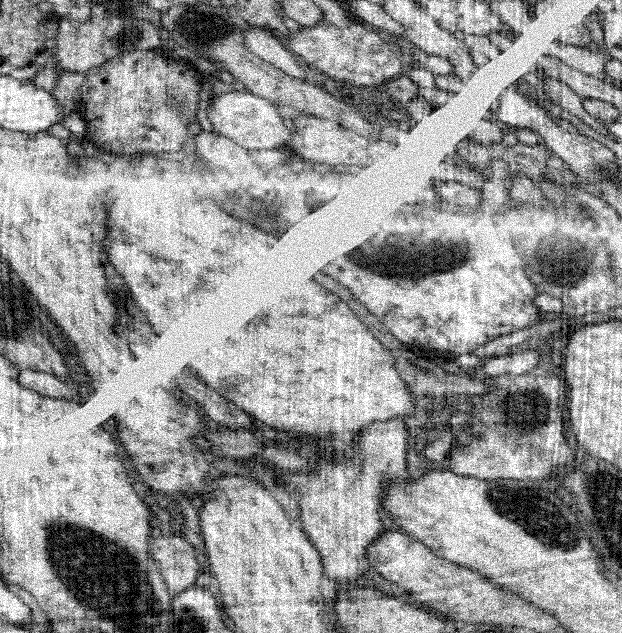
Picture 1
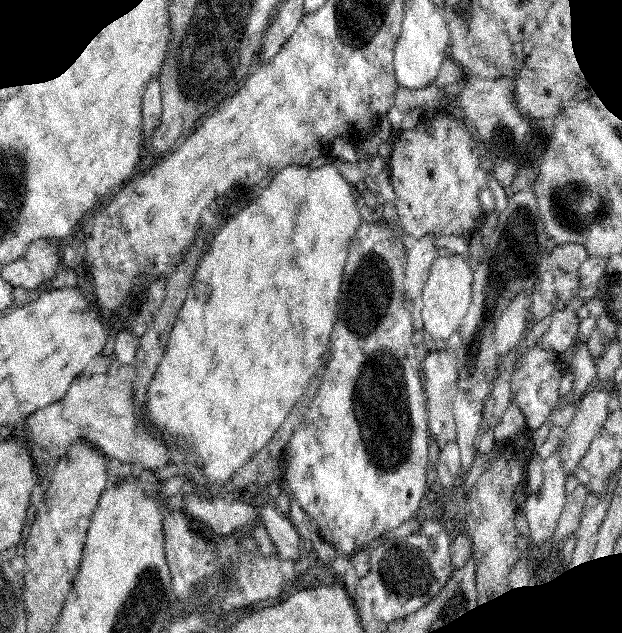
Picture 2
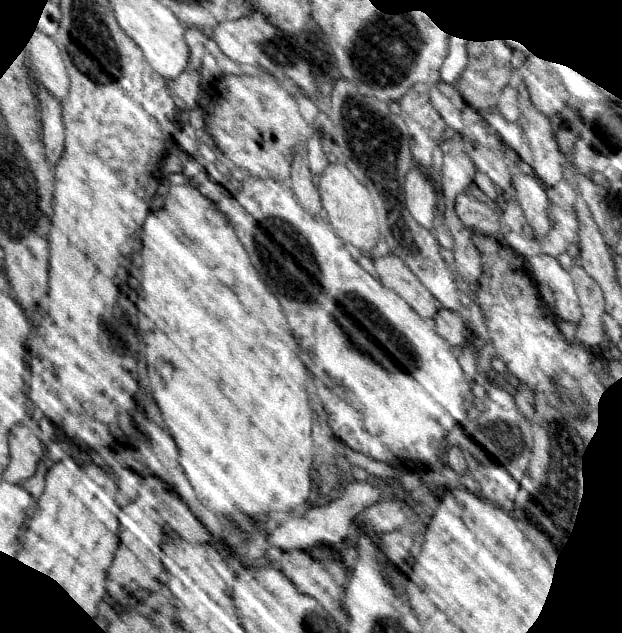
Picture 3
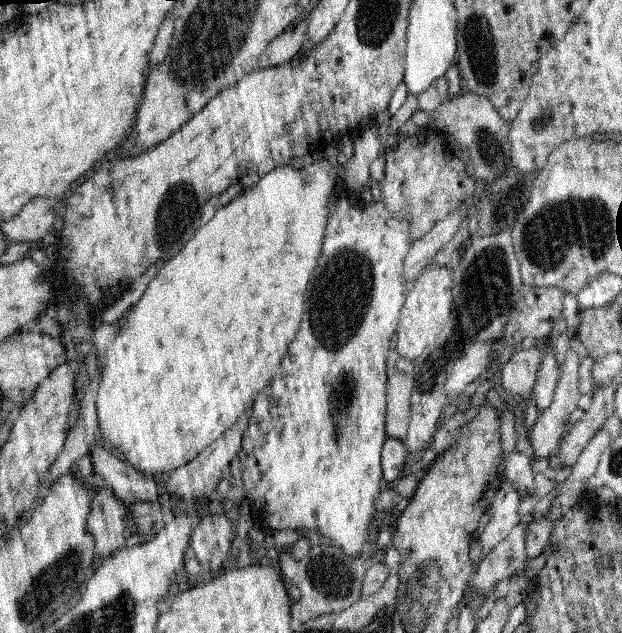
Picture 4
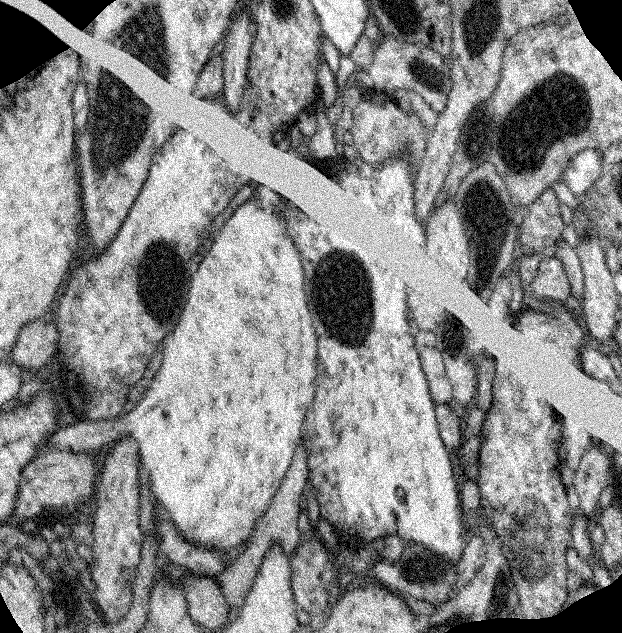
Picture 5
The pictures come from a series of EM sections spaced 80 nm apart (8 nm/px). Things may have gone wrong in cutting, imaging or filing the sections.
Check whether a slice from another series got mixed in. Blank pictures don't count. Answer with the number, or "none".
none

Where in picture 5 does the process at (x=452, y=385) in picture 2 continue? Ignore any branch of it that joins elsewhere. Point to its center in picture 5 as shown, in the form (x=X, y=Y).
(x=441, y=391)

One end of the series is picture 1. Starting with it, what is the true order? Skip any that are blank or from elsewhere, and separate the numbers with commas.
1, 2, 3, 4, 5

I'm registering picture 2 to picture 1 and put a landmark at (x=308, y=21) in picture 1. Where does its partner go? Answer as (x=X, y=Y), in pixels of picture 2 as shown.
(x=558, y=333)

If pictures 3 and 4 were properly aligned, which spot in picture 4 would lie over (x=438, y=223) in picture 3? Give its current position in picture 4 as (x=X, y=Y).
(x=469, y=391)

